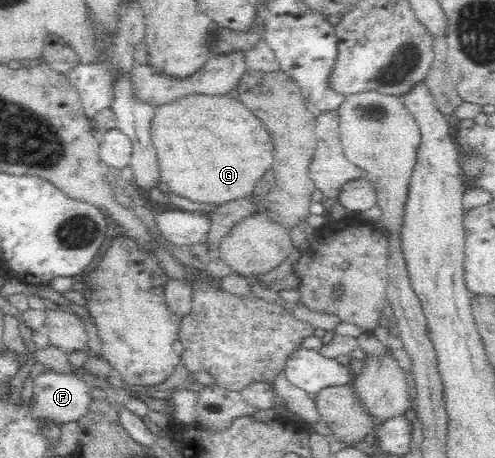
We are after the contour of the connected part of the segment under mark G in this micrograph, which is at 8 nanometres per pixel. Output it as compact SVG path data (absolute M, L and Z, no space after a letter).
M189 95L155 107L152 118L151 144L159 163L159 176L169 186L171 192L189 198L193 202L217 206L243 198L253 192L257 180L271 168L273 164L273 142L263 123L257 120L241 102L223 96Z

